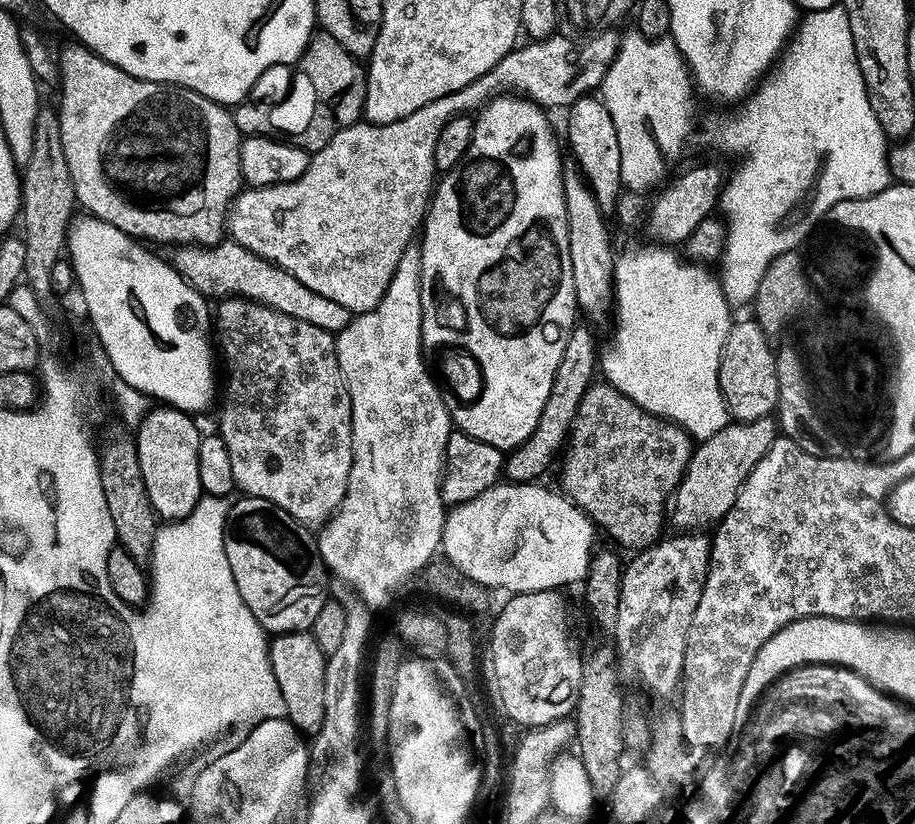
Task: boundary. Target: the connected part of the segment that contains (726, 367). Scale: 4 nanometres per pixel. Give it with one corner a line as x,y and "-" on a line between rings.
752,318
737,319
728,332
720,359
720,389
724,395
724,401
728,403
728,415
733,421
757,420
763,416
772,416
777,411
779,390
778,370
775,369
775,362
776,353
773,343
762,330
762,326

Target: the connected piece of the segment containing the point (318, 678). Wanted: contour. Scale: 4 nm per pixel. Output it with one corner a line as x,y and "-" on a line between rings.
311,631
282,632
271,637
268,657
274,678
278,682
278,690
282,690
284,716
296,727
297,732
315,734
322,726
326,710
324,683
328,662
322,647
318,646

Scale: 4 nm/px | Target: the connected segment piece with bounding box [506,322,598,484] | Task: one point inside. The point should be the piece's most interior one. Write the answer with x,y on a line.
577,369

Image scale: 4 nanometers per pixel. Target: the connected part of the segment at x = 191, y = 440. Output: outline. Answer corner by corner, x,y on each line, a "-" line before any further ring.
167,406
152,407
145,411
143,420
135,429
137,432
134,443
138,454
138,466
142,470
142,482
146,486
146,494
153,512
161,521
175,522
186,518
186,514
194,510
202,495
198,478
198,446
202,429
192,421
195,419
187,412
179,412
177,408

